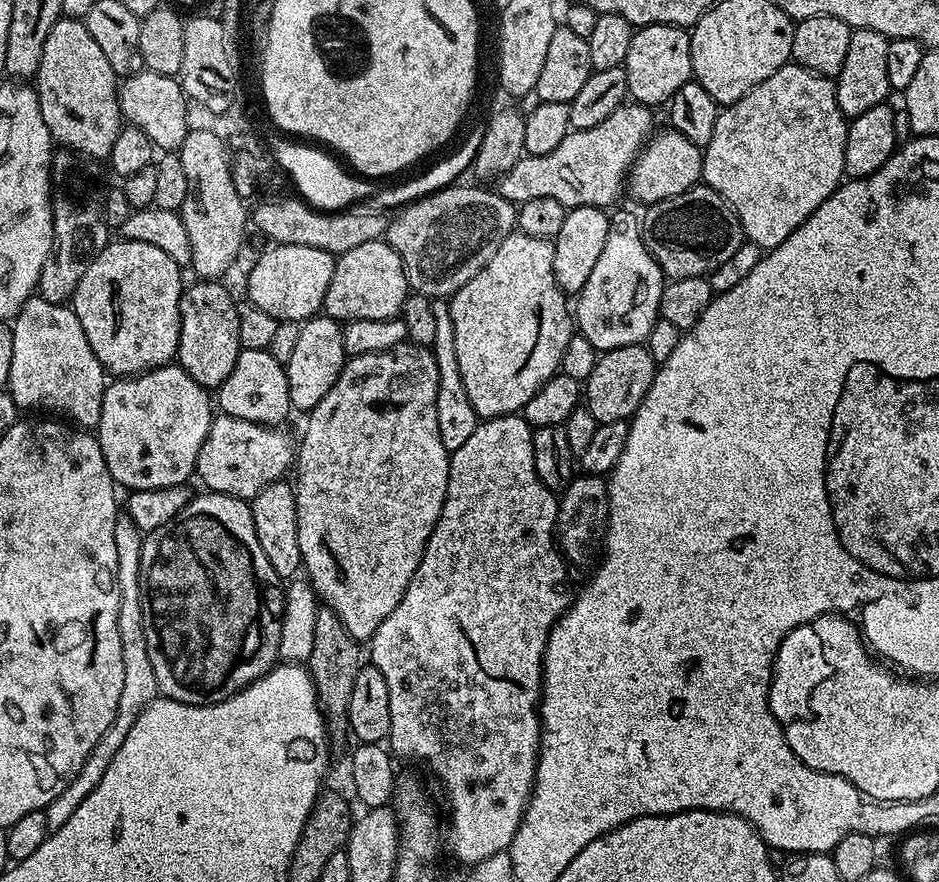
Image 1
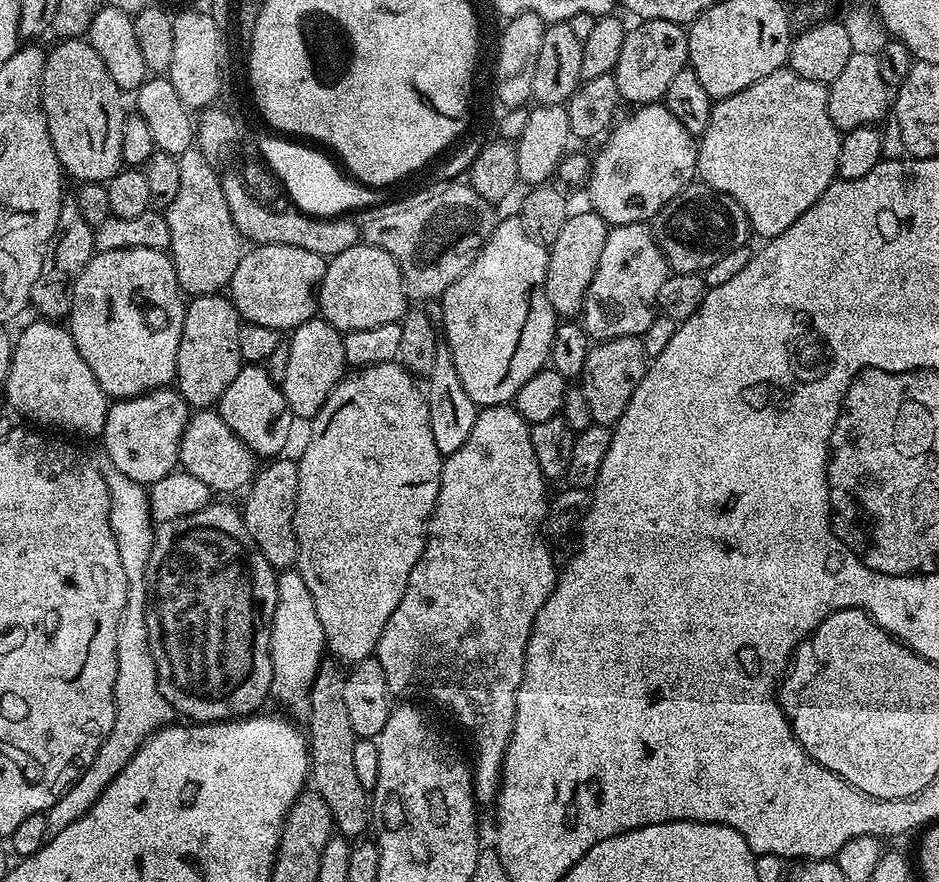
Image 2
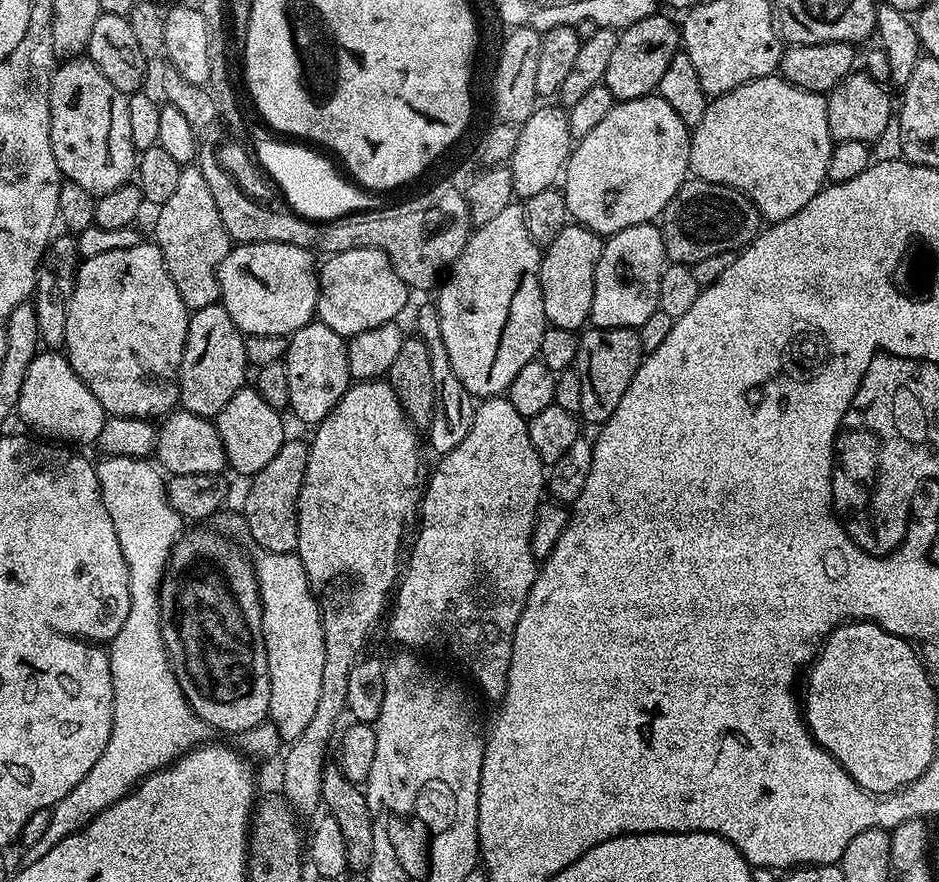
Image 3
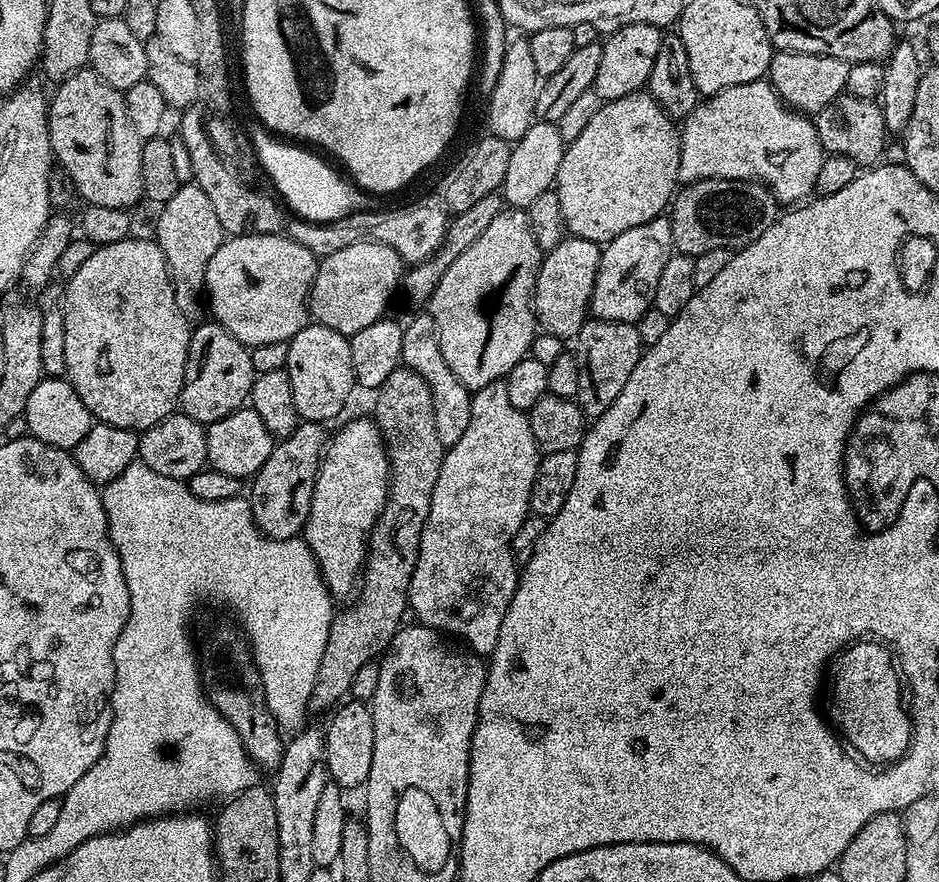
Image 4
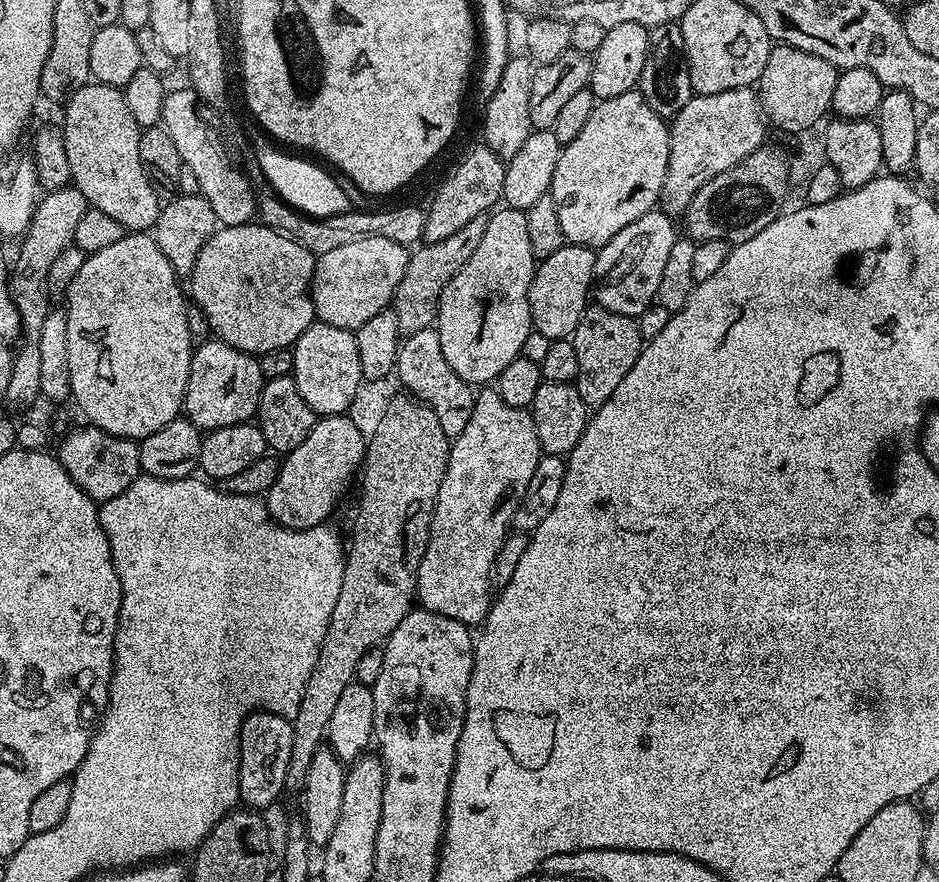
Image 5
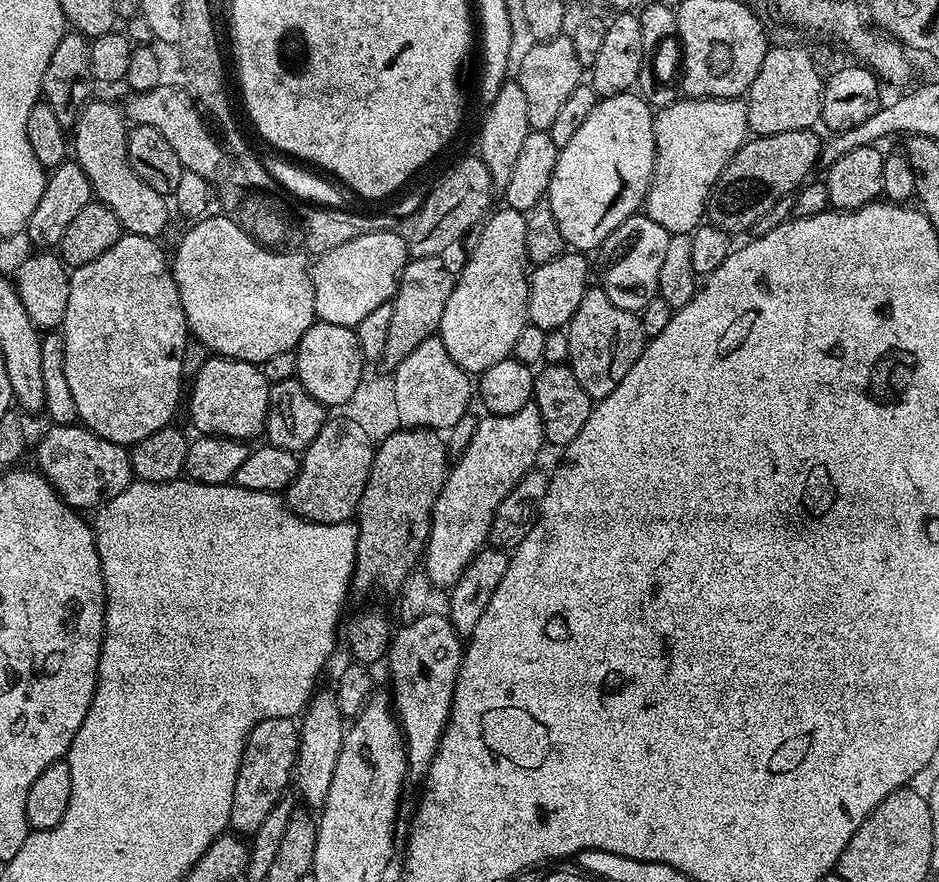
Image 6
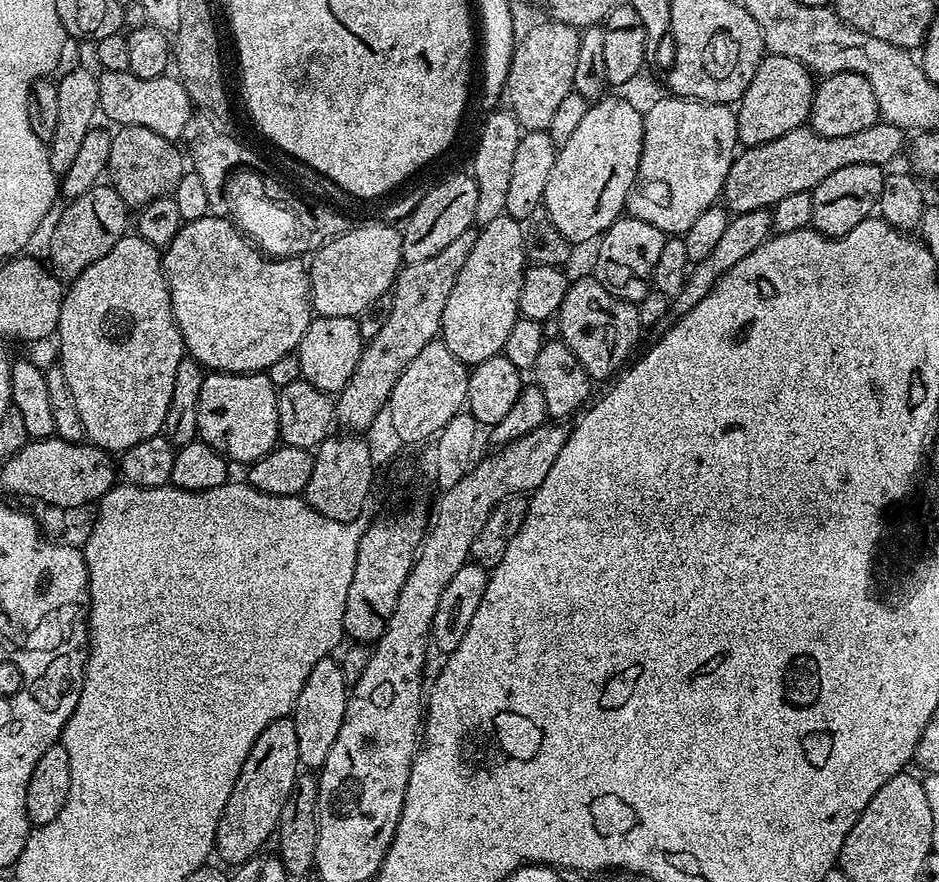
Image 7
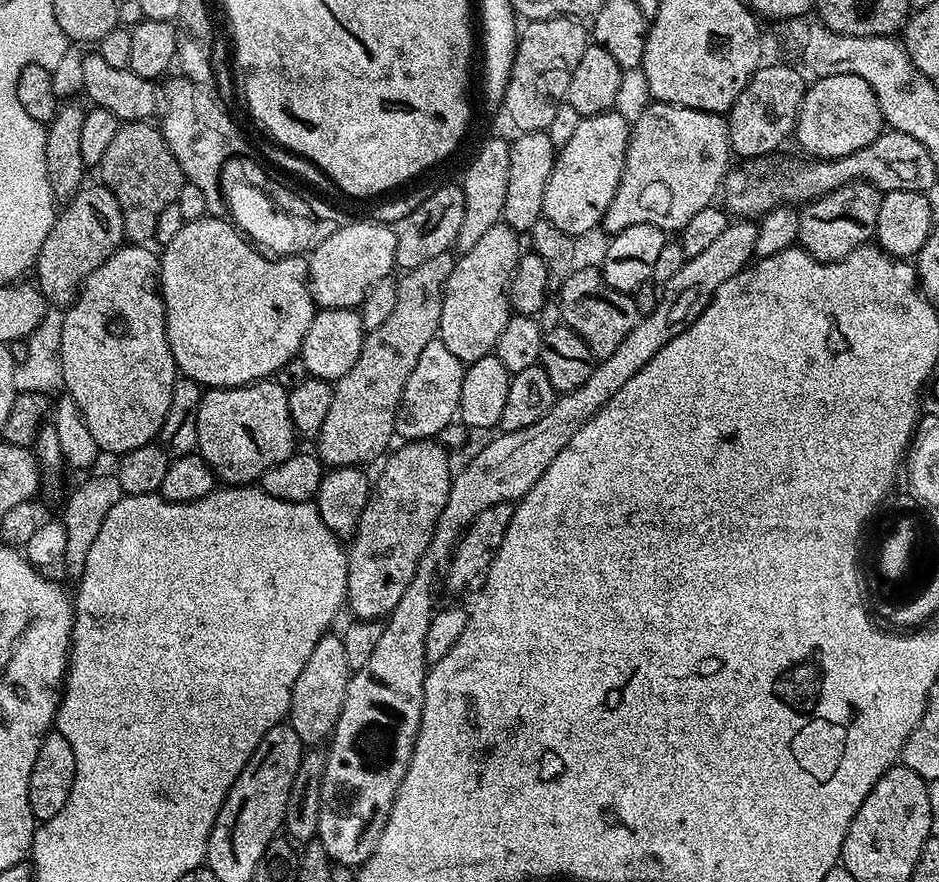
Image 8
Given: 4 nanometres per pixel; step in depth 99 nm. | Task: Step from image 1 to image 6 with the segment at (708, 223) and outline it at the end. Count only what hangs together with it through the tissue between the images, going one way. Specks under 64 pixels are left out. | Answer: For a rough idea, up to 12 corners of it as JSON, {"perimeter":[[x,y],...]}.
{"perimeter":[[812,130],[752,136],[708,195],[707,223],[755,229],[821,159]]}

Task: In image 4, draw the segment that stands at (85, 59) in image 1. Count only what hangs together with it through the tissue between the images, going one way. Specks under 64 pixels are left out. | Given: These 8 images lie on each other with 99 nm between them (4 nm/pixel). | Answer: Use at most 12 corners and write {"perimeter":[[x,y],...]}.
{"perimeter":[[91,67],[48,100],[55,163],[85,205],[132,210],[142,141]]}

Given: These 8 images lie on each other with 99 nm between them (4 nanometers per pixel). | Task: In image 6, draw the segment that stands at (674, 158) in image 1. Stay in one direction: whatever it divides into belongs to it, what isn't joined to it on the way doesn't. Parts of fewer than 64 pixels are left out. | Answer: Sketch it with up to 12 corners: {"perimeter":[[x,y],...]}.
{"perimeter":[[597,99],[559,149],[546,199],[592,254],[644,207],[654,109]]}

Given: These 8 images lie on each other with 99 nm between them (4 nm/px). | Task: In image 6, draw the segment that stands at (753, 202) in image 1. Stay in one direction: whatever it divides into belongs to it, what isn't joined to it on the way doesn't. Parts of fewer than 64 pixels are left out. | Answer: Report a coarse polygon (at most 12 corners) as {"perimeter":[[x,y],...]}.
{"perimeter":[[673,99],[654,115],[643,211],[691,234],[749,136],[743,99]]}

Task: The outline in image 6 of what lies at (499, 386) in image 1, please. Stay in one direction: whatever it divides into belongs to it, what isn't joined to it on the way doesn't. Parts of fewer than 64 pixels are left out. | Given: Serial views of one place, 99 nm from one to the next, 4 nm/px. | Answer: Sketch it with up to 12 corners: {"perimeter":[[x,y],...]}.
{"perimeter":[[500,206],[438,329],[462,371],[509,359],[529,323],[525,213]]}

